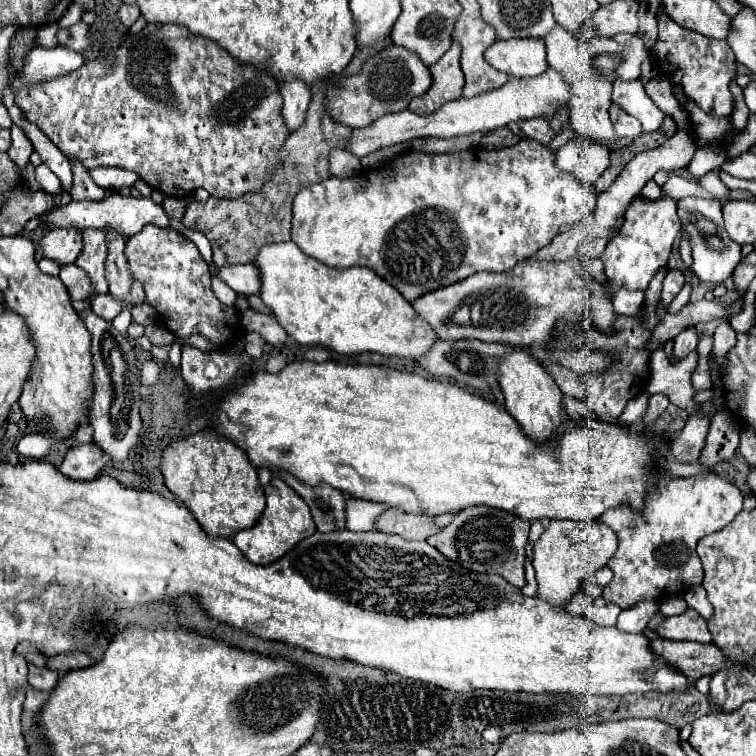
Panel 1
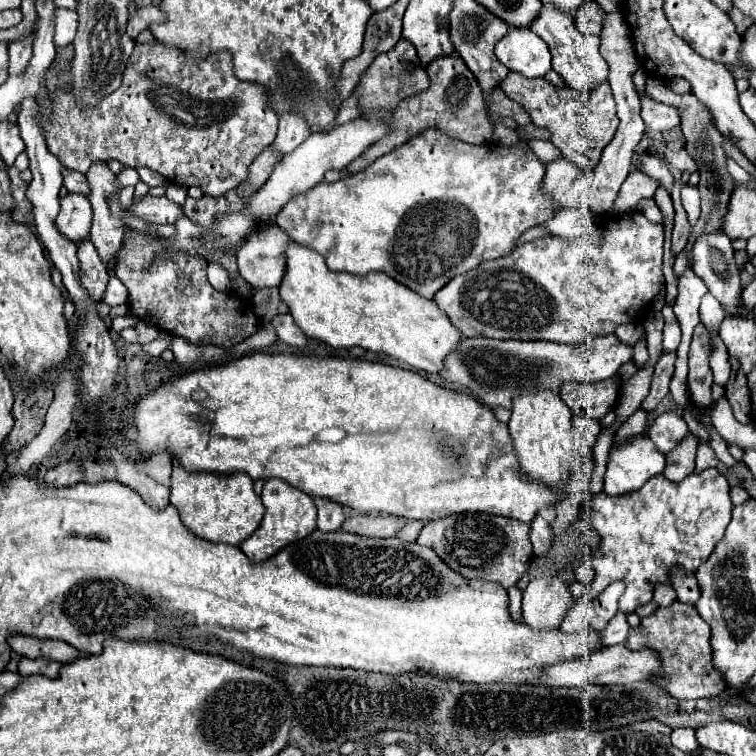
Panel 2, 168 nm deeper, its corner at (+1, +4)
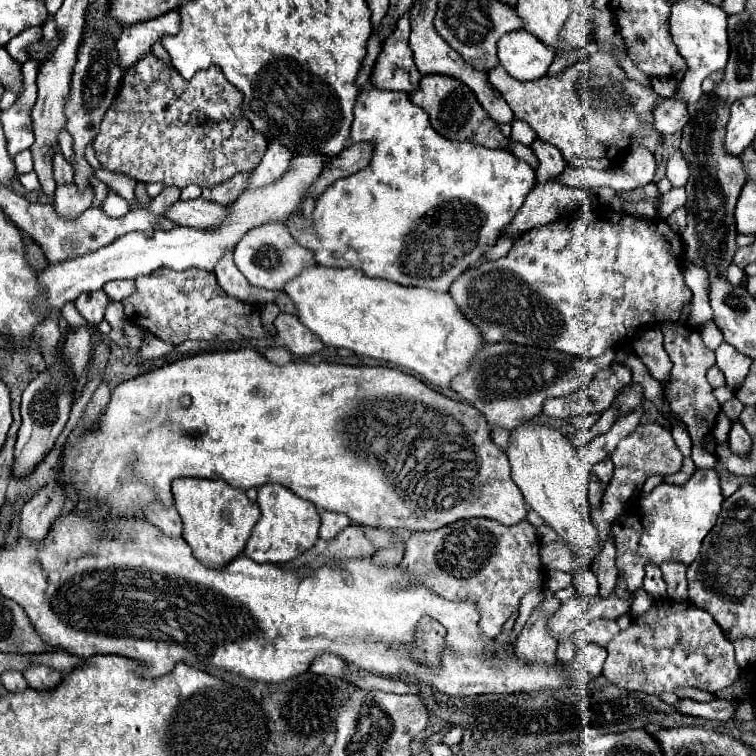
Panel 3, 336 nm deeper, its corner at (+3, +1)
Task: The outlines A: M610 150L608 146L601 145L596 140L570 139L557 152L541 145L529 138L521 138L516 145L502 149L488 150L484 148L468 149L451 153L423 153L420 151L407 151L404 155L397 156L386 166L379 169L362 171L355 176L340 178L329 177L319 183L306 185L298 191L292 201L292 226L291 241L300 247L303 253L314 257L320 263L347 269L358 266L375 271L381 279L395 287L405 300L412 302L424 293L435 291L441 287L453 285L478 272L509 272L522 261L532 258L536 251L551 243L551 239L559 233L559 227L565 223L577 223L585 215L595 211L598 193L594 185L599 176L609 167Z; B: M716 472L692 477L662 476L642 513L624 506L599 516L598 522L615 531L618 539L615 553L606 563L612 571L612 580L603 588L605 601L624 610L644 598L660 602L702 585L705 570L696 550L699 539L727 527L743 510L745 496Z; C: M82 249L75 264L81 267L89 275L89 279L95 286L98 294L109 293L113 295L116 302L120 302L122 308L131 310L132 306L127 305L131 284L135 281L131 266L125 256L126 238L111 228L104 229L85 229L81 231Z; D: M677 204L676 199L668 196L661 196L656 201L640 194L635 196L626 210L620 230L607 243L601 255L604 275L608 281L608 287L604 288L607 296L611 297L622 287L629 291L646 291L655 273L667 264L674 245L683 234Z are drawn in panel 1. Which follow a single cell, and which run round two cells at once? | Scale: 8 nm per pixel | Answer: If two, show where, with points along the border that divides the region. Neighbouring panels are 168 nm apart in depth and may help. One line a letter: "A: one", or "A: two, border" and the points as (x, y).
A: two, border (555, 152), (555, 163), (559, 167), (567, 172), (571, 172), (582, 182), (593, 188)
B: one
C: two, border (106, 229), (108, 245), (104, 274), (109, 292)
D: one

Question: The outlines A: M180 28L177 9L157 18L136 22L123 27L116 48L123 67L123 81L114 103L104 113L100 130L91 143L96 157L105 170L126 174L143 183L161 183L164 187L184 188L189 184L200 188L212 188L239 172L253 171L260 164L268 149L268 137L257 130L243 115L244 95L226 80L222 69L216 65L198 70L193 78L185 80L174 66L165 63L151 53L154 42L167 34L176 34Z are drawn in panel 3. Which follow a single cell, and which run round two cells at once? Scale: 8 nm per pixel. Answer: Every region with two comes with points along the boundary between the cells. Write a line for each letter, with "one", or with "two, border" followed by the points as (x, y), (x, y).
A: two, border (151, 53), (144, 54), (125, 71)

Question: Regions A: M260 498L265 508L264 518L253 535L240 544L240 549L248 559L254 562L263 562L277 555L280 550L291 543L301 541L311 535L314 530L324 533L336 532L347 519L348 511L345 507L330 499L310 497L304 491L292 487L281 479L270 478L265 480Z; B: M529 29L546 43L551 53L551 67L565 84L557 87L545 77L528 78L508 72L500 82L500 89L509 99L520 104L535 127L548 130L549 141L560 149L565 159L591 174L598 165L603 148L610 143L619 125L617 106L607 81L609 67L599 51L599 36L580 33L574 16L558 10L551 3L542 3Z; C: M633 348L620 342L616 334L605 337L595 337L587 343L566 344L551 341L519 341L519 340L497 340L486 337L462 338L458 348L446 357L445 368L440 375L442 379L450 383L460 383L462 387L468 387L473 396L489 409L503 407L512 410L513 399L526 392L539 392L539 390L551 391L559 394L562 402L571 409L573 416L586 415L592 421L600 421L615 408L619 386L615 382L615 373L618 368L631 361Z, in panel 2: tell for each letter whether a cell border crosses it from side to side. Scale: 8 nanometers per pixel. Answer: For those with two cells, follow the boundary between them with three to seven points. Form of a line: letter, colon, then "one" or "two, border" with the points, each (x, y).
A: two, border (314, 498), (316, 514), (317, 529)
B: two, border (606, 80), (583, 91), (564, 84)
C: two, border (613, 377), (609, 376), (604, 380), (595, 382), (567, 381), (560, 386), (559, 393)

